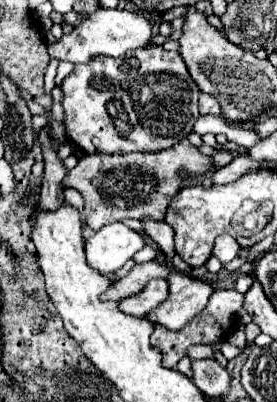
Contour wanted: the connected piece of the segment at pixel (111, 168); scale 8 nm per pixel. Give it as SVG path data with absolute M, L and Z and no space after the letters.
M186 138L180 140L176 146L154 152L154 154L140 154L140 152L130 152L130 154L86 154L78 160L78 164L66 174L62 180L64 188L74 188L82 194L84 198L84 220L86 224L96 232L104 224L120 222L124 218L154 218L154 220L164 220L164 212L170 204L170 200L176 196L176 192L182 188L184 180L178 176L180 170L186 170L192 176L202 176L212 168L212 162L208 156L202 156L198 148L194 148Z

